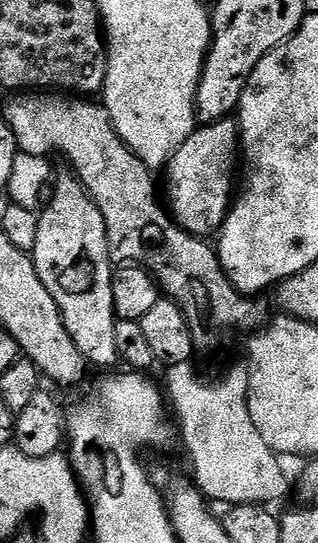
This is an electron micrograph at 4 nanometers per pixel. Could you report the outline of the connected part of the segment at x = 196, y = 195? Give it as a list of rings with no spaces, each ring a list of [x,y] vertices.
[[[226,117],[197,128],[168,163],[167,201],[176,221],[191,234],[215,235],[227,223],[234,202],[232,173],[236,170],[236,146],[238,150],[237,123],[231,117]]]

